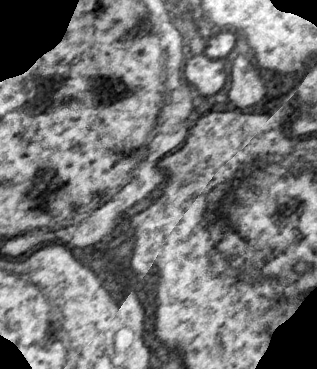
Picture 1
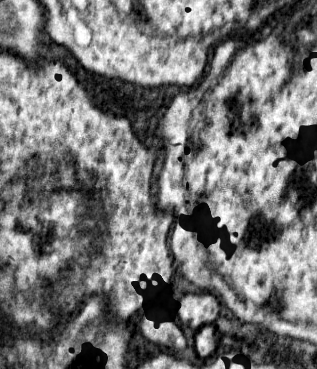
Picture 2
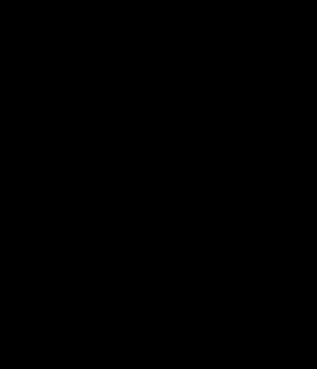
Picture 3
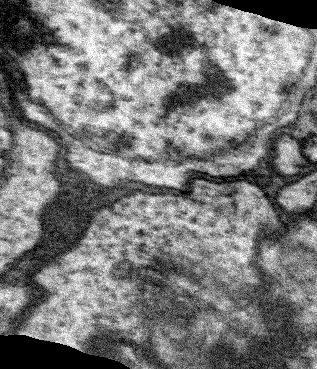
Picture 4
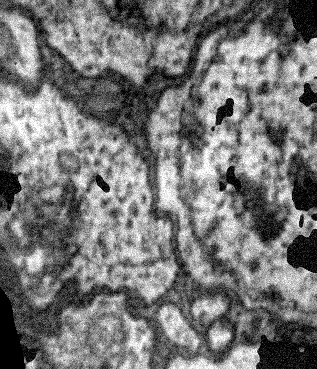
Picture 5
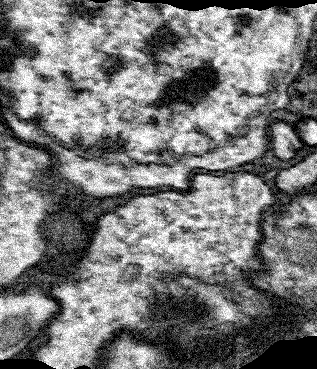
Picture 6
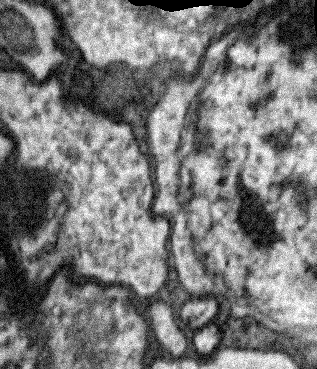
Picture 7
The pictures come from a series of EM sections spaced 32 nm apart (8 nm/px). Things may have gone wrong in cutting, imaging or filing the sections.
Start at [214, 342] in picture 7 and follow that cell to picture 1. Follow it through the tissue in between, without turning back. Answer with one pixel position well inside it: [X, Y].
[219, 45]

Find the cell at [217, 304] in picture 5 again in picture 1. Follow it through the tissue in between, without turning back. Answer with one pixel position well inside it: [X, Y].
[207, 76]

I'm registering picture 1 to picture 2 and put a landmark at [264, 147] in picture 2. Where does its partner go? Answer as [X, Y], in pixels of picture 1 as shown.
[48, 151]

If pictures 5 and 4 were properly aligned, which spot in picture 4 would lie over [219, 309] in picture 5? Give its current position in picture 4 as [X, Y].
[292, 146]

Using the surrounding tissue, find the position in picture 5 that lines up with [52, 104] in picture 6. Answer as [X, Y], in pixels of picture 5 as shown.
[233, 73]

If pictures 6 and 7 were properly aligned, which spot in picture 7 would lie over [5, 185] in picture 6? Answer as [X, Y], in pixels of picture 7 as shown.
[163, 31]

